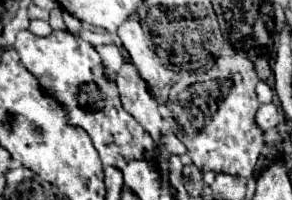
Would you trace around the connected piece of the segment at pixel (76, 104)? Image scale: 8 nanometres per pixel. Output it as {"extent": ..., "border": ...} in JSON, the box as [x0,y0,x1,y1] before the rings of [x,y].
{"extent":[22,31,146,171],"border":[[[52,31],[44,39],[26,35],[24,49],[26,53],[22,53],[22,57],[28,57],[28,61],[38,61],[38,55],[46,55],[46,61],[40,63],[40,67],[38,63],[26,63],[30,67],[28,73],[40,79],[42,93],[56,101],[66,117],[66,123],[82,129],[90,137],[104,167],[120,171],[130,161],[138,161],[144,157],[142,143],[146,139],[146,133],[120,107],[118,91],[114,83],[104,77],[100,57],[92,47],[88,47],[76,35],[70,35],[66,31]]]}

